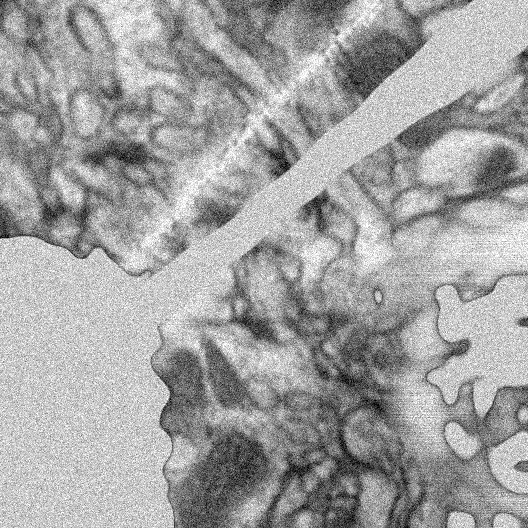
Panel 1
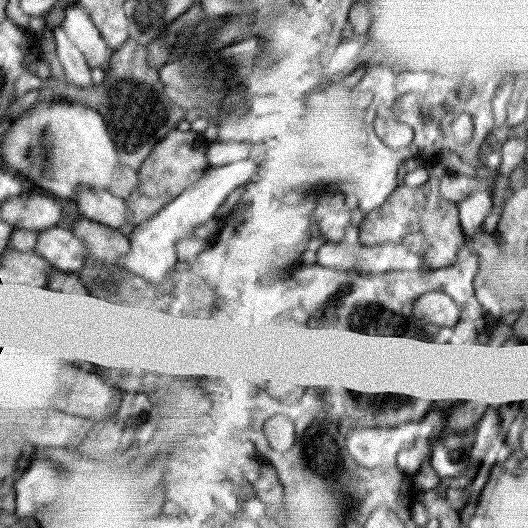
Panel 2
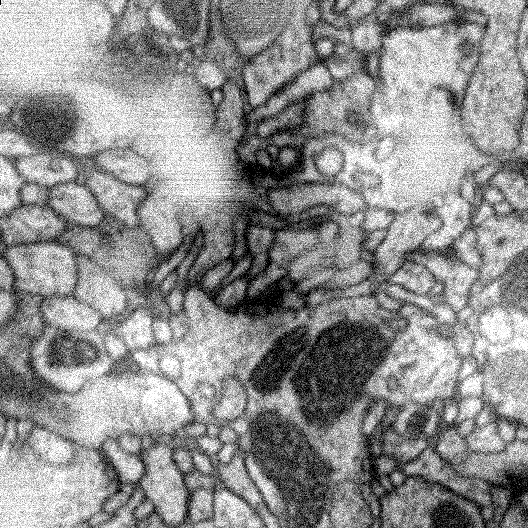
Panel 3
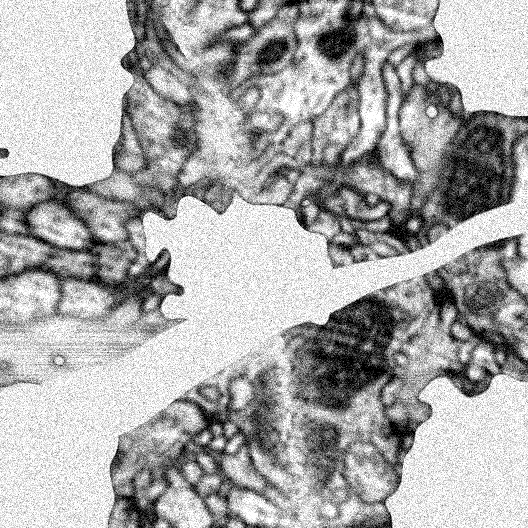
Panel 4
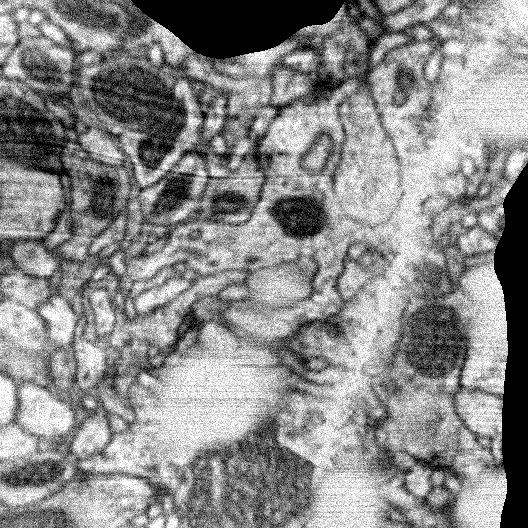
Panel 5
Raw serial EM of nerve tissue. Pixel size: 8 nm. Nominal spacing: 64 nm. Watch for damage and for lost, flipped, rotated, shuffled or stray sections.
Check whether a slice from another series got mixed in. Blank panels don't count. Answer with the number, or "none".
none

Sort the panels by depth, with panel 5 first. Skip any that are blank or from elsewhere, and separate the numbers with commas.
5, 4, 3, 1, 2

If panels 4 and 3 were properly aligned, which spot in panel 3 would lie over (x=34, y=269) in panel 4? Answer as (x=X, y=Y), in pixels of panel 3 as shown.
(x=57, y=243)

